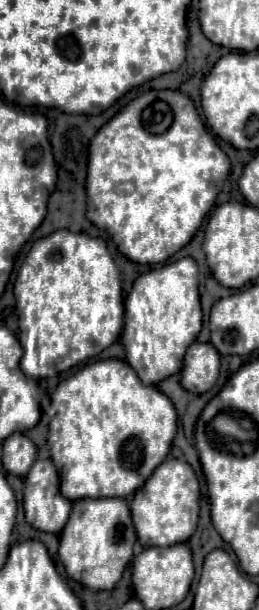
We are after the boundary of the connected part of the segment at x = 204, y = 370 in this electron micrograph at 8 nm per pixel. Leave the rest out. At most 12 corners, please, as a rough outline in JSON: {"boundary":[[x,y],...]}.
{"boundary":[[194,341],[180,383],[206,393],[218,381],[218,351]]}

